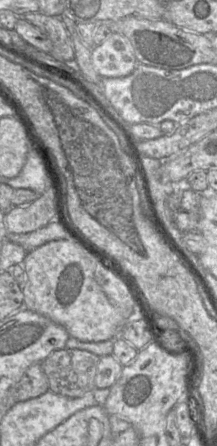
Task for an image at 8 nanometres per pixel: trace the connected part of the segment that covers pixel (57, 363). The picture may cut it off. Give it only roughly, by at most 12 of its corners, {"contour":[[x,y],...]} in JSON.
{"contour":[[64,347],[41,362],[49,390],[93,390],[99,359]]}

